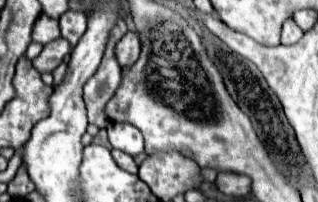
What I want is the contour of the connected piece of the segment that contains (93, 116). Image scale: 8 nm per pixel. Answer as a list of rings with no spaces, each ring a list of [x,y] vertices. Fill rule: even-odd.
[[[118,19],[110,31],[112,33],[108,33],[108,43],[106,43],[102,63],[100,63],[98,71],[84,85],[84,103],[88,109],[88,121],[98,127],[108,125],[108,117],[104,113],[104,107],[112,99],[116,89],[120,87],[120,79],[122,79],[120,65],[114,57],[114,47],[120,41],[120,37],[128,31],[124,19]]]

